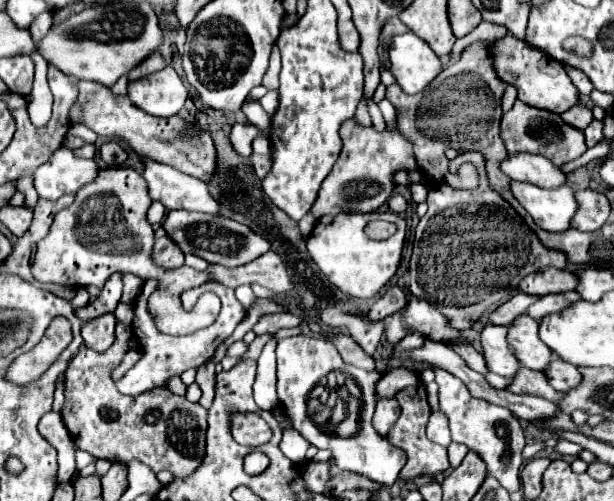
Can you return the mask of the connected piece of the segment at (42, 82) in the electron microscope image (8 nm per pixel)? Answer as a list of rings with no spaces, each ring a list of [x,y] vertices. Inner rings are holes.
[[[38,51],[32,53],[32,61],[36,65],[36,79],[34,79],[34,87],[28,101],[28,113],[32,117],[32,123],[42,127],[50,119],[50,113],[52,113],[52,93],[46,81],[48,63],[42,59]]]

